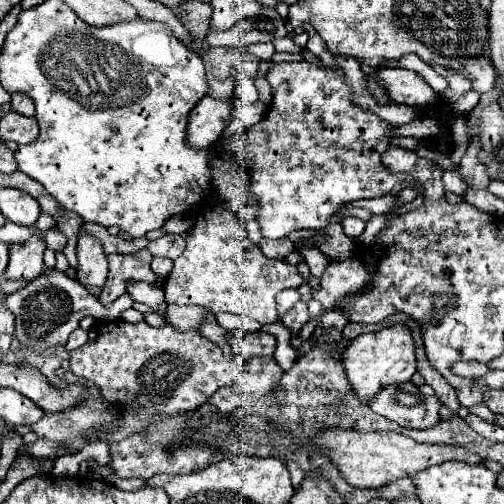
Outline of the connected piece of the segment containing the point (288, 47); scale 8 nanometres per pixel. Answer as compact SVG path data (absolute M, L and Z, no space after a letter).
M280 38L280 40L274 40L272 42L274 44L274 50L276 52L290 52L290 54L298 54L302 48L300 46L296 46L294 42L292 42L292 38Z

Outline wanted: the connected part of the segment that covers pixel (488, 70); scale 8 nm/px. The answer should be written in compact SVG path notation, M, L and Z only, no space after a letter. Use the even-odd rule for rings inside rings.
M486 50L486 54L482 54L482 58L474 58L474 62L466 62L466 70L470 70L472 74L472 88L478 94L484 94L488 90L494 88L496 82L496 70L490 62L490 54Z

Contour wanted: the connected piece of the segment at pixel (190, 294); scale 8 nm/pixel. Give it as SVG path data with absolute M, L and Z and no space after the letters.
M214 206L198 216L192 232L186 236L186 250L174 260L174 268L164 280L164 294L168 304L196 304L214 314L230 312L254 318L260 324L270 324L278 320L274 296L286 288L298 288L302 282L304 278L296 266L266 258L262 250L246 238L246 228L238 222L236 214Z

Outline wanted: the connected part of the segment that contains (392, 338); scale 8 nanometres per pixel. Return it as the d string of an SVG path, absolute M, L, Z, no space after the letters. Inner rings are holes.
M388 326L380 332L366 332L360 334L350 342L350 346L342 354L342 364L348 376L348 382L352 384L354 392L360 396L360 400L368 400L374 396L380 388L388 384L400 384L408 382L412 374L416 372L416 348L410 330L404 326Z

